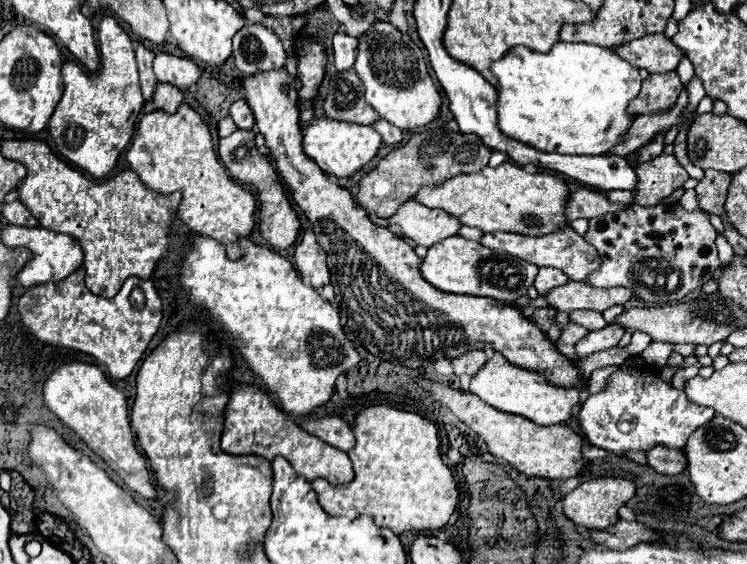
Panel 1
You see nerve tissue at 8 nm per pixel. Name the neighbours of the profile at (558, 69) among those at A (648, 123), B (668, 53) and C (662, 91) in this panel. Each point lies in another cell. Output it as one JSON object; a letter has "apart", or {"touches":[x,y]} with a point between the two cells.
{"A":{"touches":[621,137]},"B":{"touches":[624,59]},"C":{"touches":[633,99]}}

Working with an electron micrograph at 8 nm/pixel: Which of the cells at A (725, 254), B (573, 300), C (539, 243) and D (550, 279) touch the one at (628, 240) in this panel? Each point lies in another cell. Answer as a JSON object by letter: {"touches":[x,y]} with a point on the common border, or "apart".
{"A":{"touches":[717,250]},"B":{"touches":[610,287]},"C":{"touches":[598,255]},"D":"apart"}

